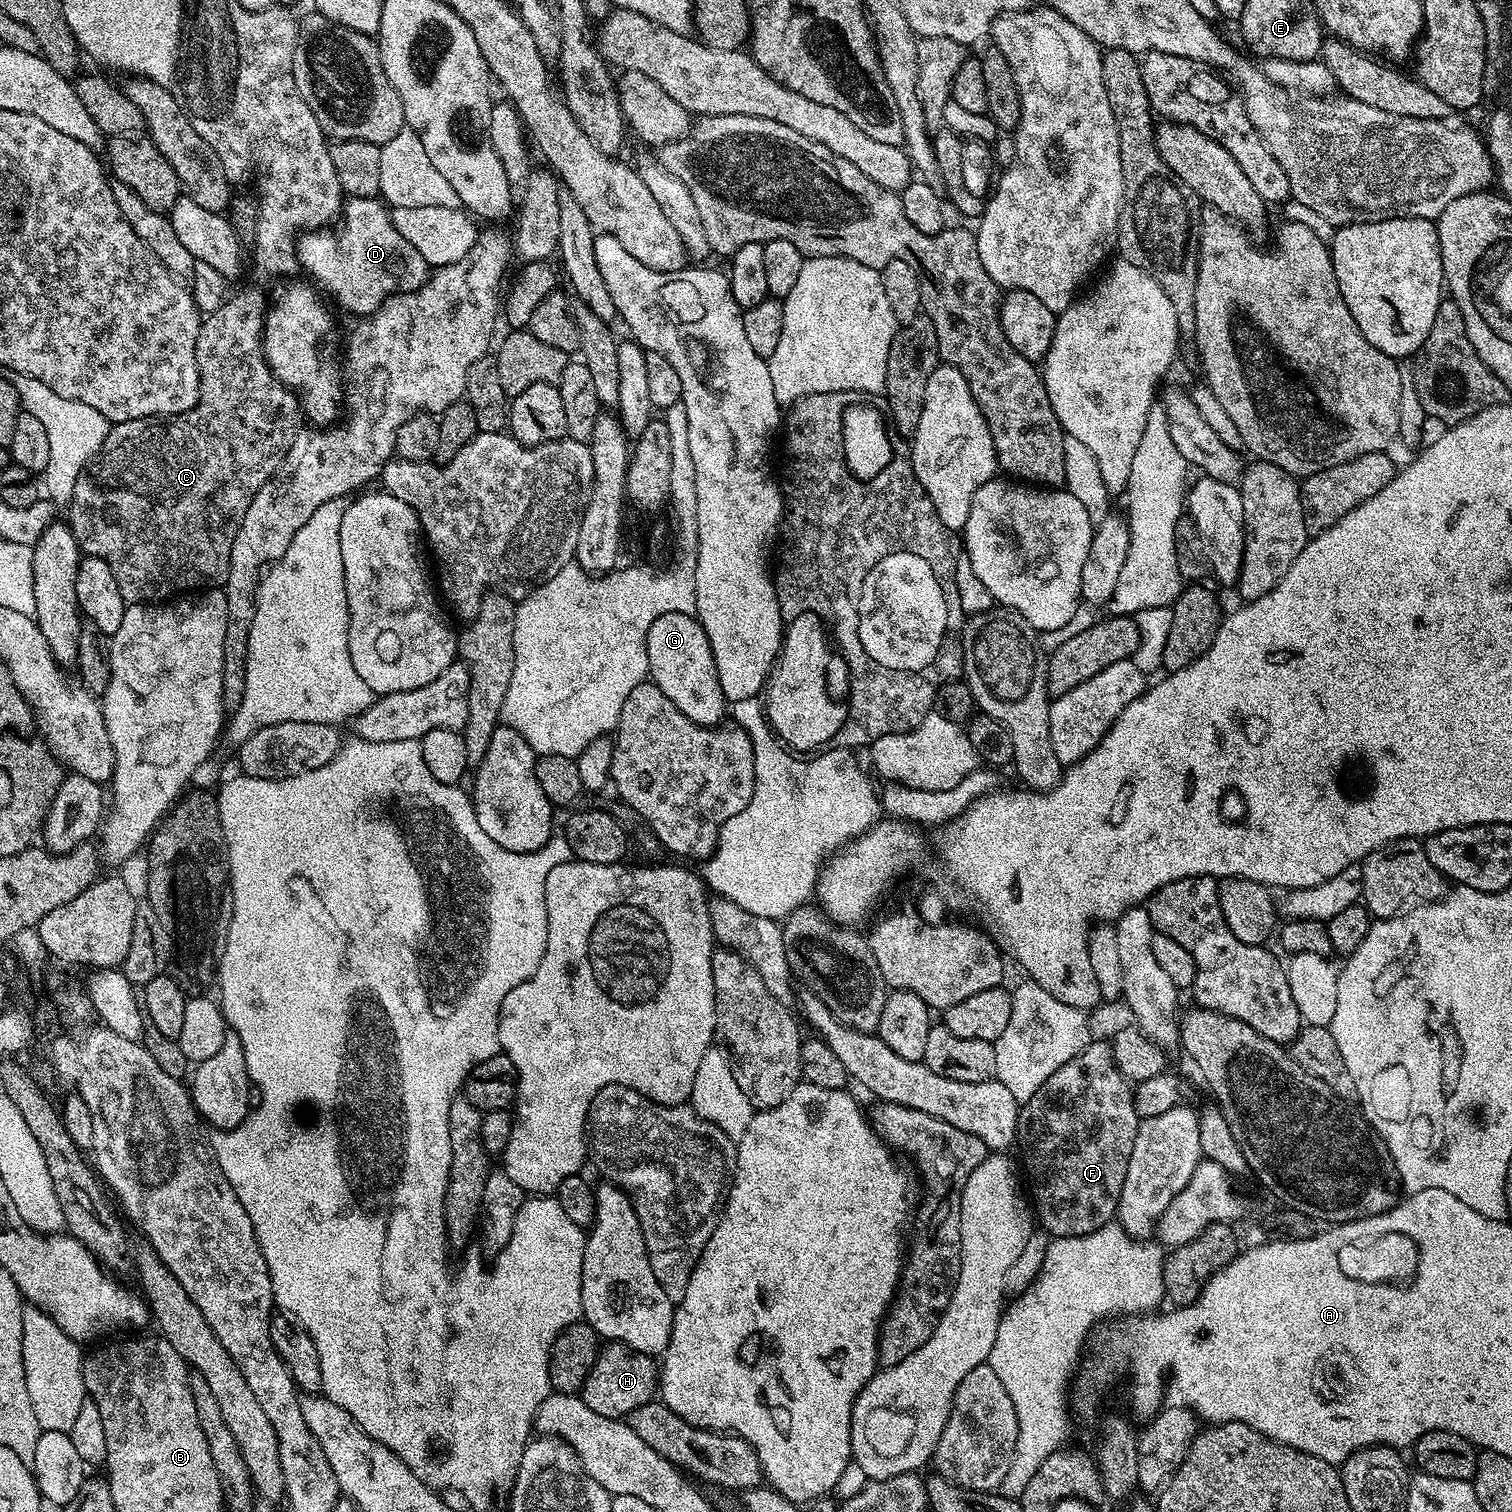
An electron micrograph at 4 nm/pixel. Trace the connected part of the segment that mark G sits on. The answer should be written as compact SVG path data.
M657 613L647 630L647 662L651 681L678 706L683 716L704 727L717 727L723 721L728 701L718 680L713 648L695 615Z

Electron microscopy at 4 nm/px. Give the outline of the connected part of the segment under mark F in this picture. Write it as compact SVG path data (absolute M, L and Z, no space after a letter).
M1093 1039L1082 1051L1074 1054L1074 1058L1070 1058L1070 1062L1058 1066L1058 1070L1054 1070L1054 1074L1050 1074L1050 1078L1046 1078L1046 1082L1042 1082L1040 1089L1028 1099L1028 1103L1019 1109L1019 1119L1021 1121L1029 1120L1028 1128L1021 1127L1019 1129L1018 1144L1025 1148L1024 1168L1028 1171L1028 1184L1032 1187L1033 1197L1031 1196L1031 1199L1034 1201L1034 1212L1039 1223L1041 1220L1044 1223L1045 1230L1052 1232L1053 1237L1085 1236L1094 1230L1098 1230L1103 1224L1109 1223L1116 1216L1116 1208L1120 1205L1120 1195L1126 1178L1126 1170L1130 1166L1130 1154L1134 1154L1134 1138L1138 1134L1142 1119L1134 1106L1133 1091L1133 1085L1122 1075L1114 1062L1111 1043L1107 1039Z

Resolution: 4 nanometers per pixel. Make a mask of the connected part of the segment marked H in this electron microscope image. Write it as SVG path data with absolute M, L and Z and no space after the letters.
M615 1342L605 1343L582 1389L586 1406L590 1406L594 1414L618 1420L631 1416L638 1406L653 1403L658 1392L658 1364L652 1360L655 1359L647 1352L636 1352Z

